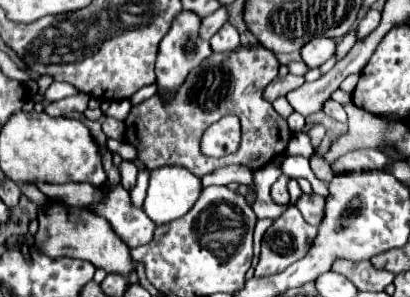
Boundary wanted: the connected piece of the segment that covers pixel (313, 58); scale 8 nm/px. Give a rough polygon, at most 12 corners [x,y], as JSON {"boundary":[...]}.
{"boundary":[[318,37],[302,47],[302,61],[318,69],[336,53],[336,43]]}

